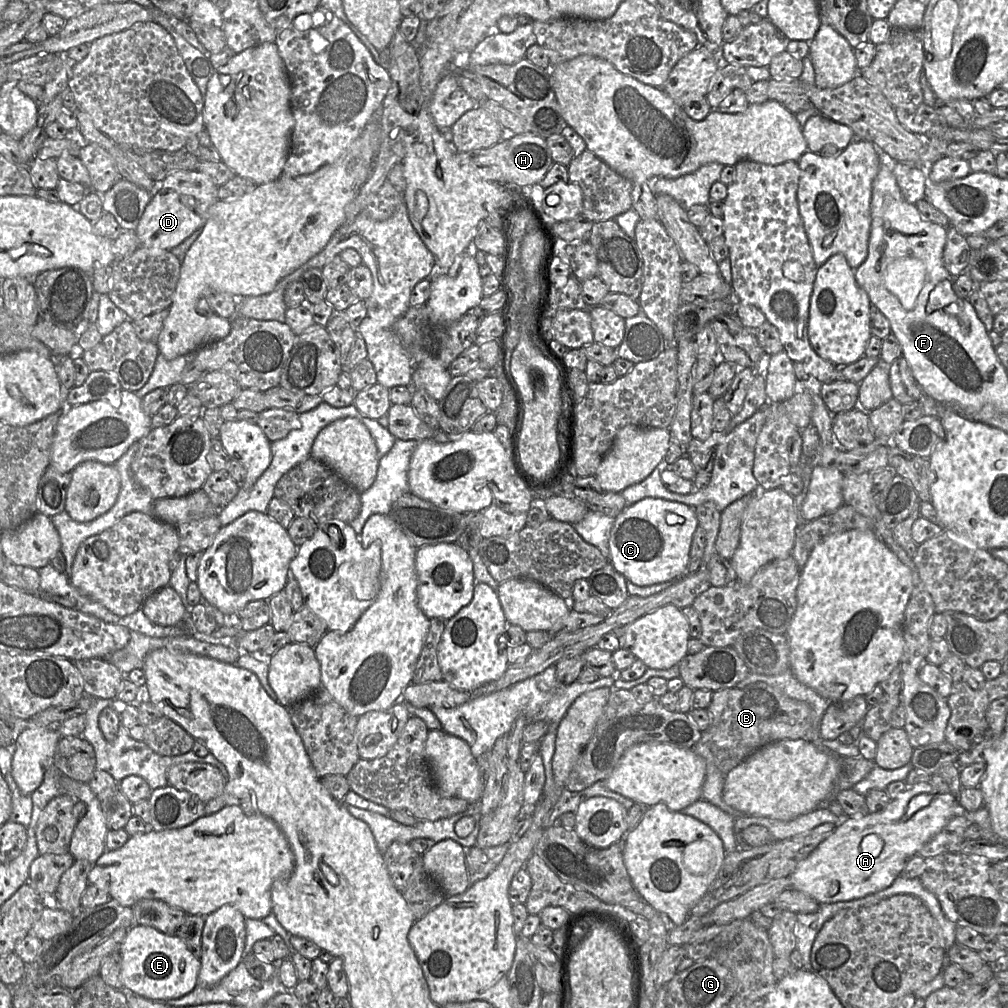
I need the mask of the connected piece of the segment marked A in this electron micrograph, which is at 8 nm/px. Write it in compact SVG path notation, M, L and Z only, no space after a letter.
M930 782L908 786L891 799L881 812L862 817L843 818L841 823L818 847L791 873L791 886L808 895L819 904L850 901L877 893L892 885L907 862L919 854L922 847L938 834L959 811L958 799L951 793L938 793Z

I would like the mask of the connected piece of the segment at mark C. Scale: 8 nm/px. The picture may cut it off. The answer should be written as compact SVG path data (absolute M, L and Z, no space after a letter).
M646 497L627 505L615 518L609 535L609 561L626 580L638 586L676 581L686 574L692 537L698 526L695 508Z

